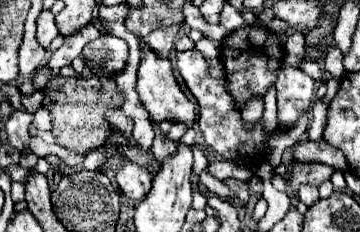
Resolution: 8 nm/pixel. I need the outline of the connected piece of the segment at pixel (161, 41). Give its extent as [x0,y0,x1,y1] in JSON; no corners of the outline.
[144,20,184,56]

